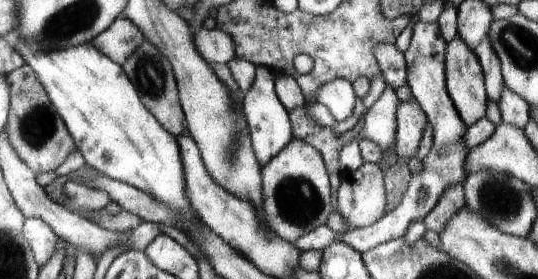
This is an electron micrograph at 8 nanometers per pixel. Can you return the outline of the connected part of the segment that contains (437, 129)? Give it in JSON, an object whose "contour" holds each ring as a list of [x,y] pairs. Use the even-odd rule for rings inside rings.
{"contour":[[[420,19],[413,22],[412,38],[409,49],[404,53],[407,68],[407,86],[412,90],[414,100],[421,106],[421,110],[428,118],[433,130],[433,144],[429,154],[423,158],[423,170],[411,174],[411,180],[403,195],[401,204],[383,216],[377,223],[362,228],[353,228],[339,233],[331,230],[329,226],[322,225],[313,232],[307,232],[299,240],[291,243],[299,252],[323,251],[333,242],[343,242],[351,246],[355,252],[363,254],[369,248],[402,238],[409,228],[409,224],[423,221],[433,208],[437,207],[444,193],[455,184],[464,183],[469,150],[463,146],[463,134],[467,130],[459,110],[453,103],[452,97],[447,94],[445,81],[445,40],[439,32],[437,22],[424,22]]]}

